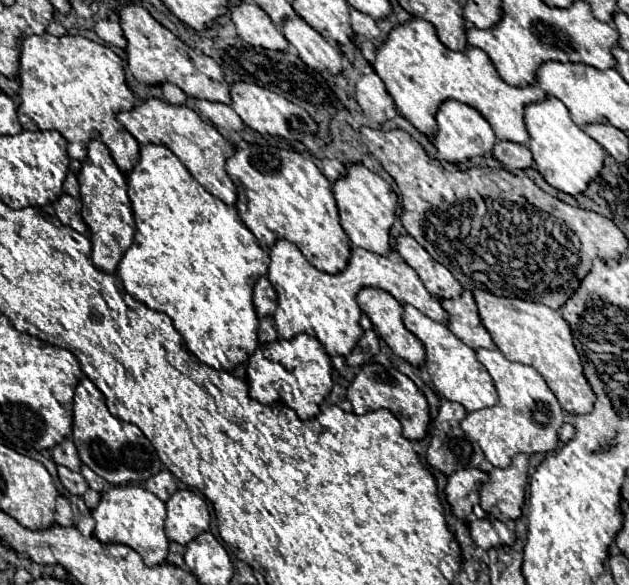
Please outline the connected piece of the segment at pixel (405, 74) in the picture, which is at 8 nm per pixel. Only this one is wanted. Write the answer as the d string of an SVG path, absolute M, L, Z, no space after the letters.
M411 19L409 23L395 27L383 47L377 51L373 69L385 83L389 95L395 99L399 113L411 121L417 131L429 137L437 133L435 113L439 105L447 99L455 99L477 109L491 125L497 139L527 145L529 135L525 129L523 111L527 105L545 101L547 97L547 93L537 85L507 85L499 77L489 55L477 47L467 47L465 51L447 49L439 41L435 27L423 19Z

